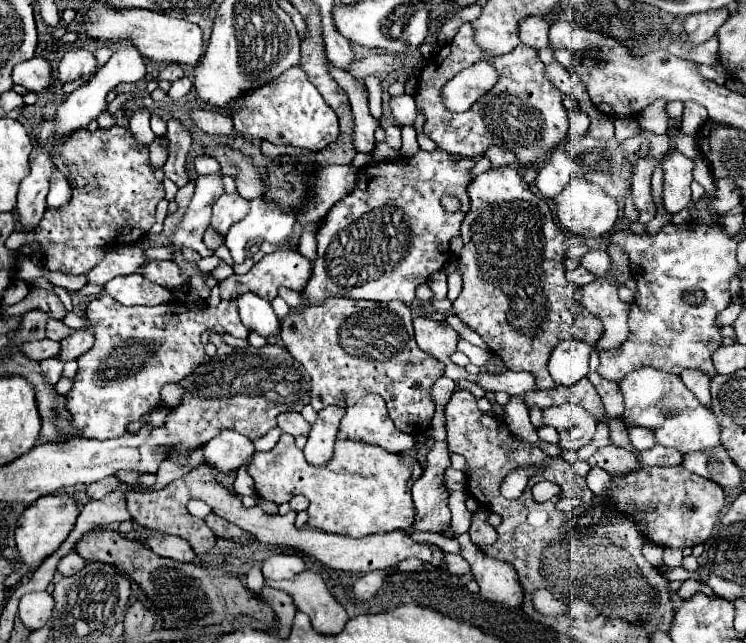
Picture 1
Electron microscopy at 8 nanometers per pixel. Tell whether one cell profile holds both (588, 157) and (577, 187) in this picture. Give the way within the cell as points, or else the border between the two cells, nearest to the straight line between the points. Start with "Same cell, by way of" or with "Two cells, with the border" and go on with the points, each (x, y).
Two cells, with the border (552, 202), (564, 190), (572, 178), (578, 177), (587, 178), (590, 182), (595, 182), (604, 189), (608, 196), (617, 199), (621, 203)

